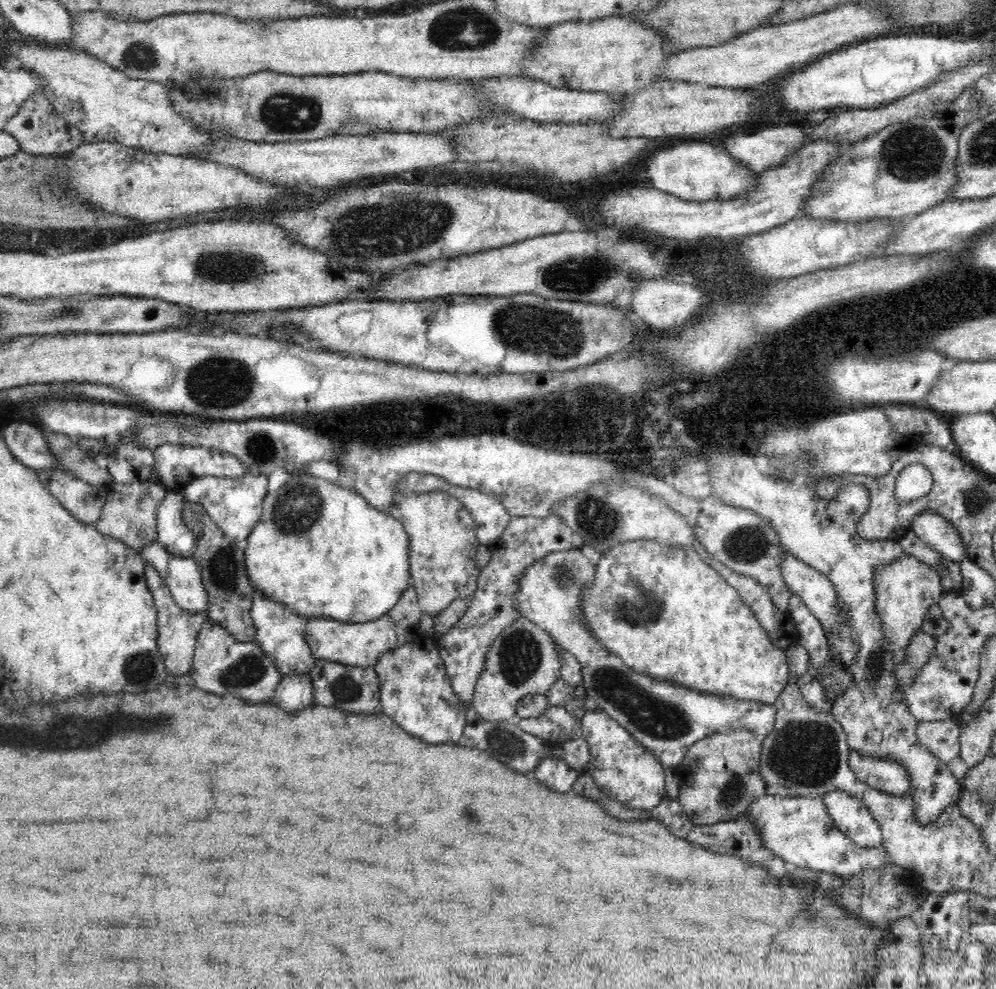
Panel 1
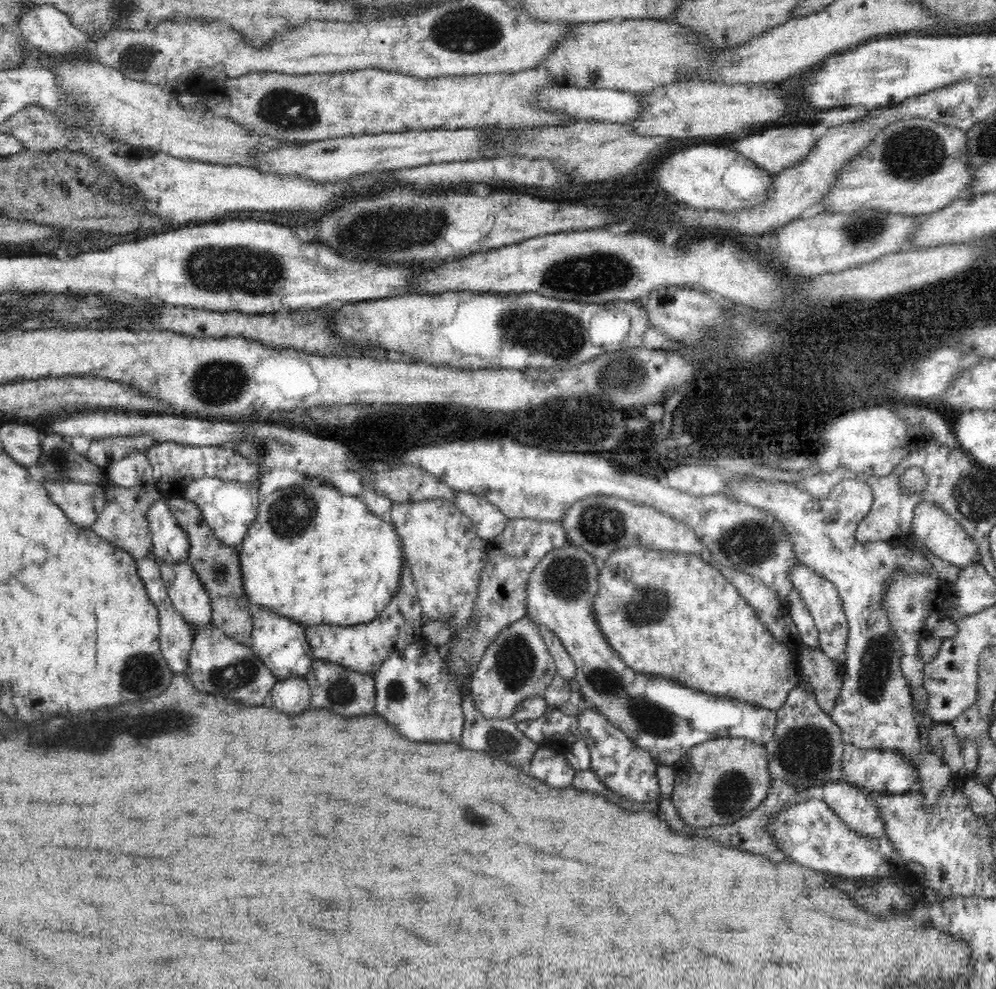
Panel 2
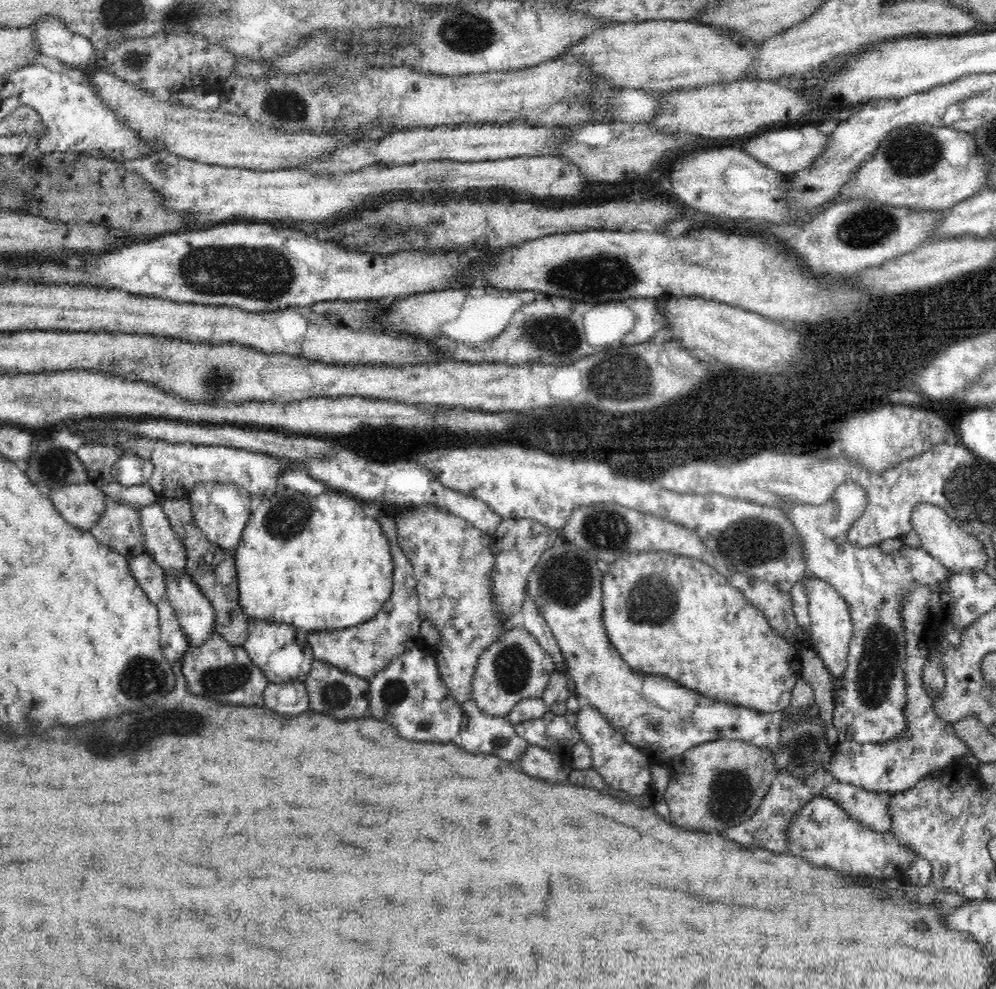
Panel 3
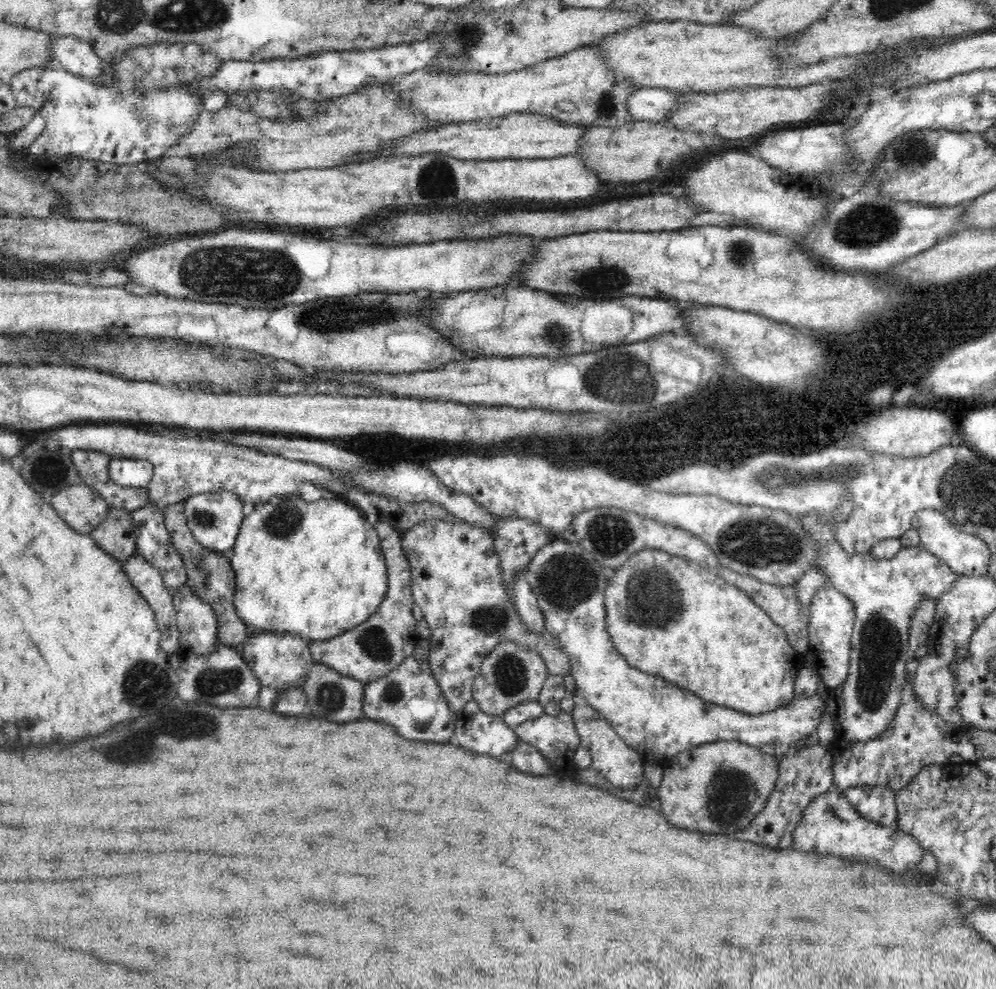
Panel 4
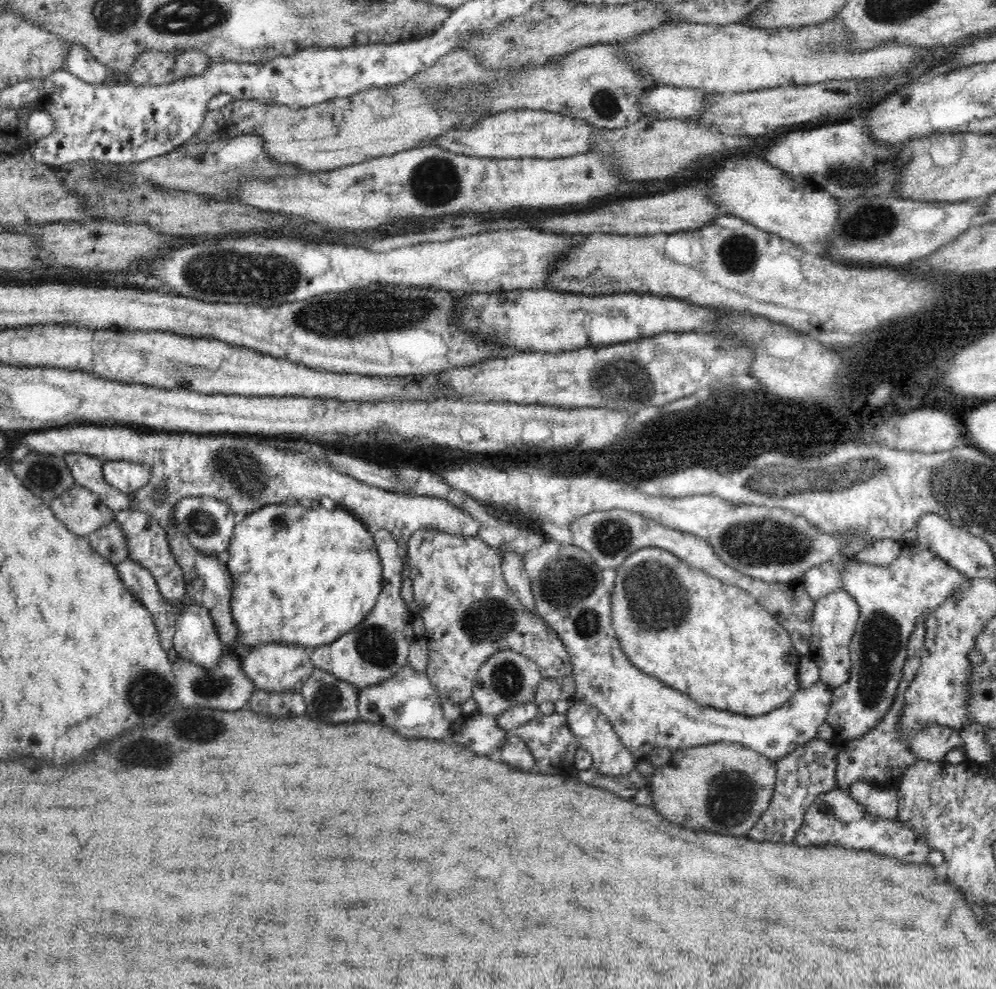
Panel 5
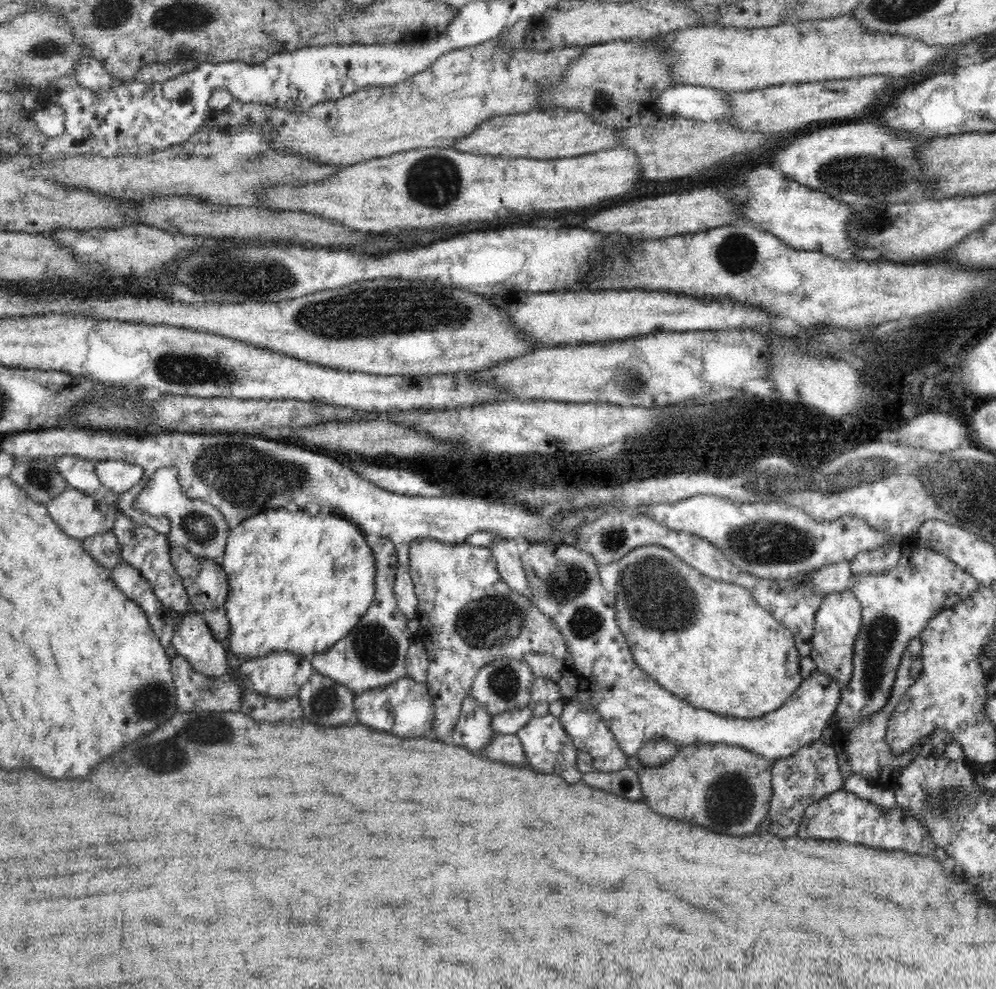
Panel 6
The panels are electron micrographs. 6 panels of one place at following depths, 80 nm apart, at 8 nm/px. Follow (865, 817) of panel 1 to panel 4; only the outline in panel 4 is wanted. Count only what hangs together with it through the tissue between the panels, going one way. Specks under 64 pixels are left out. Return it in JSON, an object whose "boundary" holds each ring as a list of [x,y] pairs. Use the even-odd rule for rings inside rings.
{"boundary":[[[883,785],[854,786],[843,791],[846,798],[870,821],[879,822],[884,826],[896,827],[897,804],[896,791]]]}

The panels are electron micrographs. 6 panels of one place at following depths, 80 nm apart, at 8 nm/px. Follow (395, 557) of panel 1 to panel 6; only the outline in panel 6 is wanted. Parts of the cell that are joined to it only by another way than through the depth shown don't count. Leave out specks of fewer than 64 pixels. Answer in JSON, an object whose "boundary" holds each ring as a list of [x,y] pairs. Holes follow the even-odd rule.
{"boundary":[[[281,508],[264,511],[252,518],[243,520],[228,534],[223,558],[219,565],[220,568],[224,569],[224,574],[228,575],[228,596],[226,602],[224,602],[224,613],[226,613],[229,621],[229,636],[226,648],[235,663],[242,660],[259,659],[270,653],[284,652],[310,659],[314,655],[328,652],[332,646],[336,645],[336,642],[350,634],[372,604],[374,588],[376,588],[376,585],[374,585],[376,563],[374,563],[374,557],[372,557],[372,549],[370,550],[368,547],[365,536],[360,533],[360,529],[354,523],[331,513],[328,515],[319,513],[311,516],[306,510],[298,511],[296,514],[292,514],[290,510],[293,509]]]}

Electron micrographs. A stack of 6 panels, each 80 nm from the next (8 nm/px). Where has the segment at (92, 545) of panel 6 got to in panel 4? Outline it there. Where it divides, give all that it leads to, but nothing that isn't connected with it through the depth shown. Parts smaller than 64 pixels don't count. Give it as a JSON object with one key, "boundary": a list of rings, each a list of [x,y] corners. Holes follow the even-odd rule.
{"boundary":[[[110,508],[106,520],[92,530],[90,535],[104,553],[117,561],[122,562],[136,555],[136,535],[132,533],[132,519],[128,511]]]}

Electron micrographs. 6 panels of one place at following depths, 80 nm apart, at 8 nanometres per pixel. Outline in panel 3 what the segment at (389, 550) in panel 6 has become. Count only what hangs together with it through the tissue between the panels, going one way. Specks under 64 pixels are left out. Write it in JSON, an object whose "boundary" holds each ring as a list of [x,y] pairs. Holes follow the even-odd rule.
{"boundary":[[[378,517],[384,535],[388,537],[392,552],[392,594],[384,602],[379,612],[369,622],[344,630],[324,631],[324,634],[309,634],[307,641],[313,652],[314,660],[324,661],[341,671],[360,675],[370,680],[384,670],[396,657],[412,650],[414,647],[426,647],[425,640],[420,637],[422,614],[419,610],[418,597],[415,593],[416,579],[413,575],[412,563],[397,544],[397,524],[392,517]]]}

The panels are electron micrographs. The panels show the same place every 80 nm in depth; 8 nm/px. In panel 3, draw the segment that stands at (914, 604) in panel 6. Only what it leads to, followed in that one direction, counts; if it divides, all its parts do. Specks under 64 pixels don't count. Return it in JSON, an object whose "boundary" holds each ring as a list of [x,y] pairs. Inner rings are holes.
{"boundary":[[[845,482],[840,485],[840,501],[825,503],[824,505],[797,505],[782,508],[787,511],[789,520],[796,526],[797,534],[803,541],[807,571],[819,579],[830,583],[841,594],[849,606],[852,615],[853,634],[849,642],[849,654],[844,676],[836,680],[833,695],[833,725],[835,735],[844,745],[854,741],[860,745],[868,742],[892,741],[906,730],[904,706],[907,702],[907,682],[905,681],[904,665],[906,662],[906,637],[904,637],[904,621],[901,608],[905,605],[908,595],[918,585],[928,587],[932,591],[942,592],[947,586],[952,573],[940,560],[930,556],[922,546],[915,548],[903,545],[892,553],[884,553],[878,545],[868,548],[857,547],[848,542],[846,534],[866,508],[867,492],[856,483]]]}

